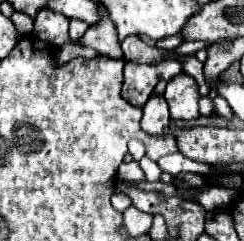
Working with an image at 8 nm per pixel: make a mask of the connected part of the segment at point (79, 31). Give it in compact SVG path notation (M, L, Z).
M71 19L69 21L69 37L73 39L73 41L77 41L77 39L81 39L83 37L83 33L87 31L87 23L85 21L81 21L81 19Z

